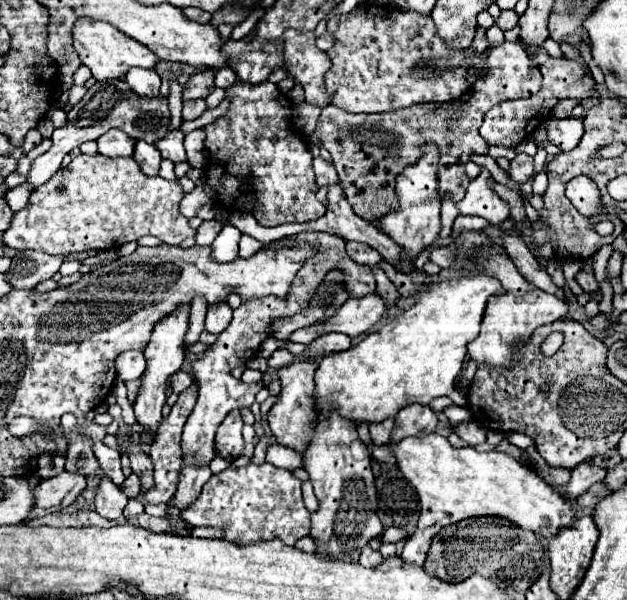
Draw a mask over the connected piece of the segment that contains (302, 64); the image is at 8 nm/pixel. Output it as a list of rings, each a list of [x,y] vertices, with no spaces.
[[[286,29],[284,45],[284,67],[304,87],[306,101],[318,107],[326,107],[330,103],[330,97],[324,87],[324,73],[330,69],[330,59],[324,51],[316,49],[314,33]]]

